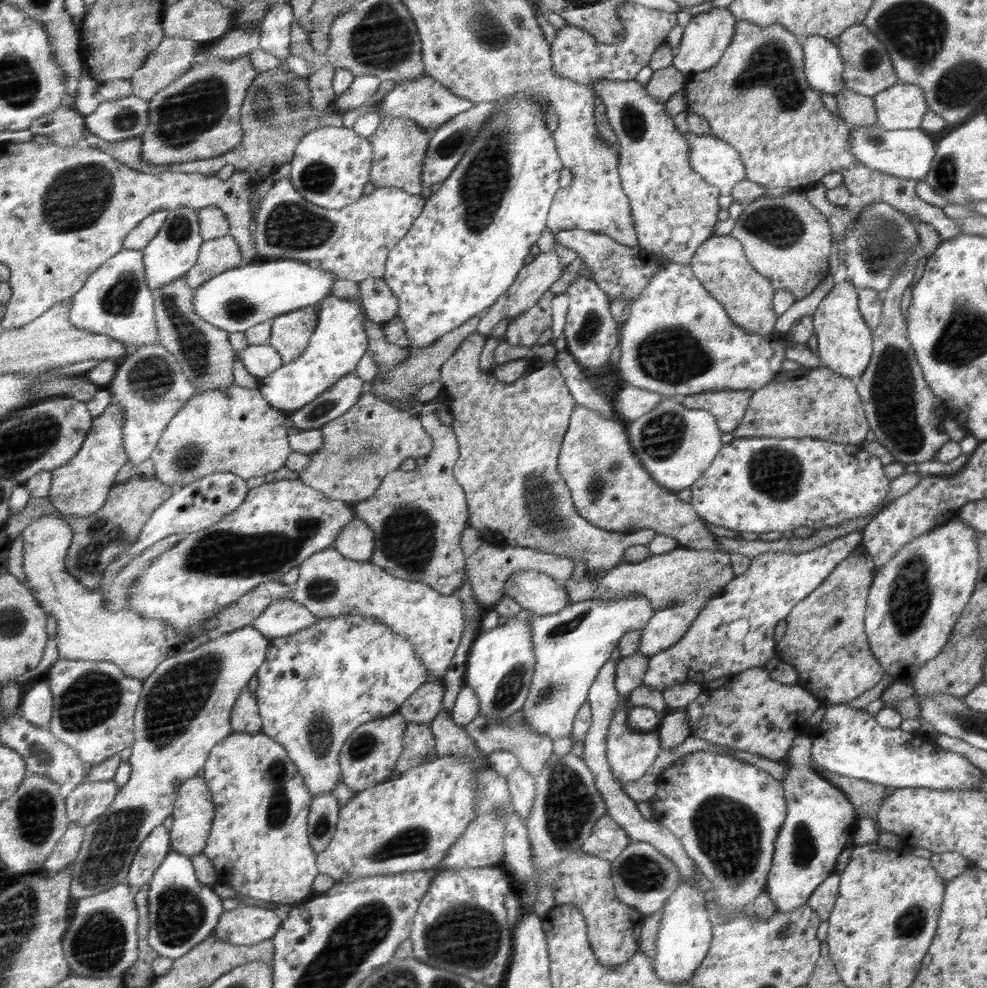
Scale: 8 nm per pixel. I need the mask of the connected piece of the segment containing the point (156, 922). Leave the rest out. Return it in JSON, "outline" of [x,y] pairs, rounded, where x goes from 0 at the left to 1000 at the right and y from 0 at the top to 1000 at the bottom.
{"outline":[[[170,862],[156,882],[150,896],[151,940],[148,951],[161,968],[179,971],[209,951],[227,925],[225,911],[215,899],[207,897],[198,883],[194,867]]]}

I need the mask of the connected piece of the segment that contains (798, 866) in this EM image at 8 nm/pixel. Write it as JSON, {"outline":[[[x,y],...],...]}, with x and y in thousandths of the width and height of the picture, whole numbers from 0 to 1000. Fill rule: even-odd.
{"outline":[[[820,742],[811,743],[804,748],[797,766],[792,769],[798,778],[796,787],[790,790],[794,797],[796,828],[788,843],[775,897],[784,917],[792,923],[817,917],[827,898],[845,883],[849,866],[853,864],[859,849],[863,849],[868,841],[862,809],[828,782],[822,772],[825,753]]]}

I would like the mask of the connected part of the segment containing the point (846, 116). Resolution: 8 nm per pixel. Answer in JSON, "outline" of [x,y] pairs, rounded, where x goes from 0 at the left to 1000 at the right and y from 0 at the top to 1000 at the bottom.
{"outline":[[[857,88],[847,97],[851,117],[862,128],[890,127],[890,114],[888,113],[887,100],[883,97],[875,97],[869,93],[859,91]]]}

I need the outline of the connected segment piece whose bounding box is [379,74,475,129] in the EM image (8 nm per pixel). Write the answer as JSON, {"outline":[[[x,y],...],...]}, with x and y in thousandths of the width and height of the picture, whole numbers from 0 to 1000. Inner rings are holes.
{"outline":[[[433,75],[426,77],[421,81],[408,81],[401,84],[400,88],[385,104],[388,106],[384,111],[387,122],[392,119],[416,119],[428,130],[436,131],[448,129],[456,120],[460,120],[463,115],[468,116],[469,113],[476,112],[481,107],[481,104],[477,101],[459,94]]]}

